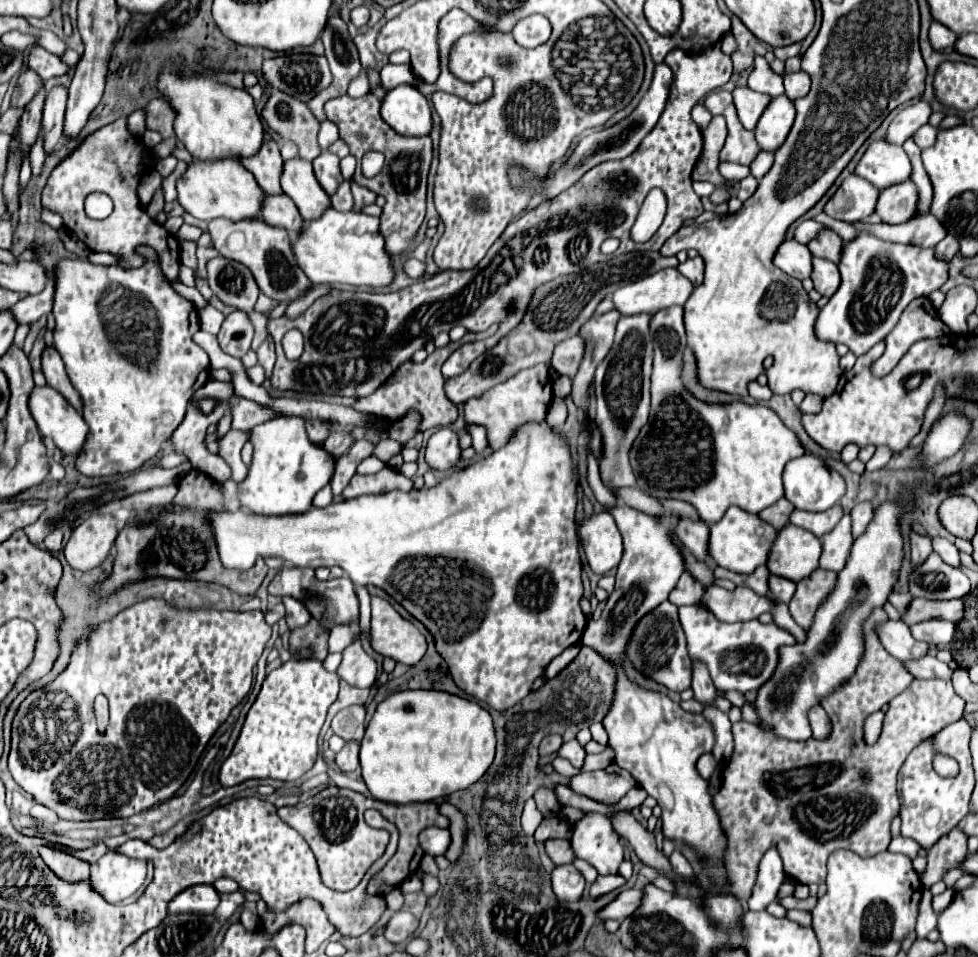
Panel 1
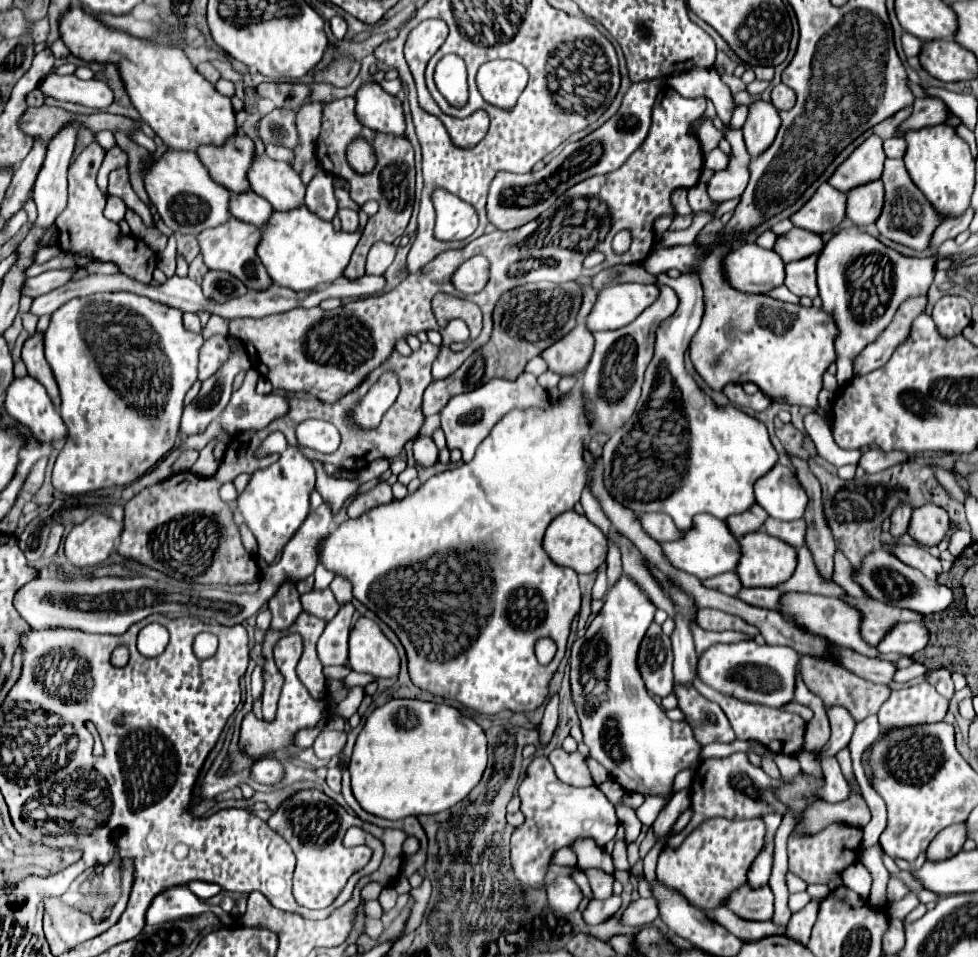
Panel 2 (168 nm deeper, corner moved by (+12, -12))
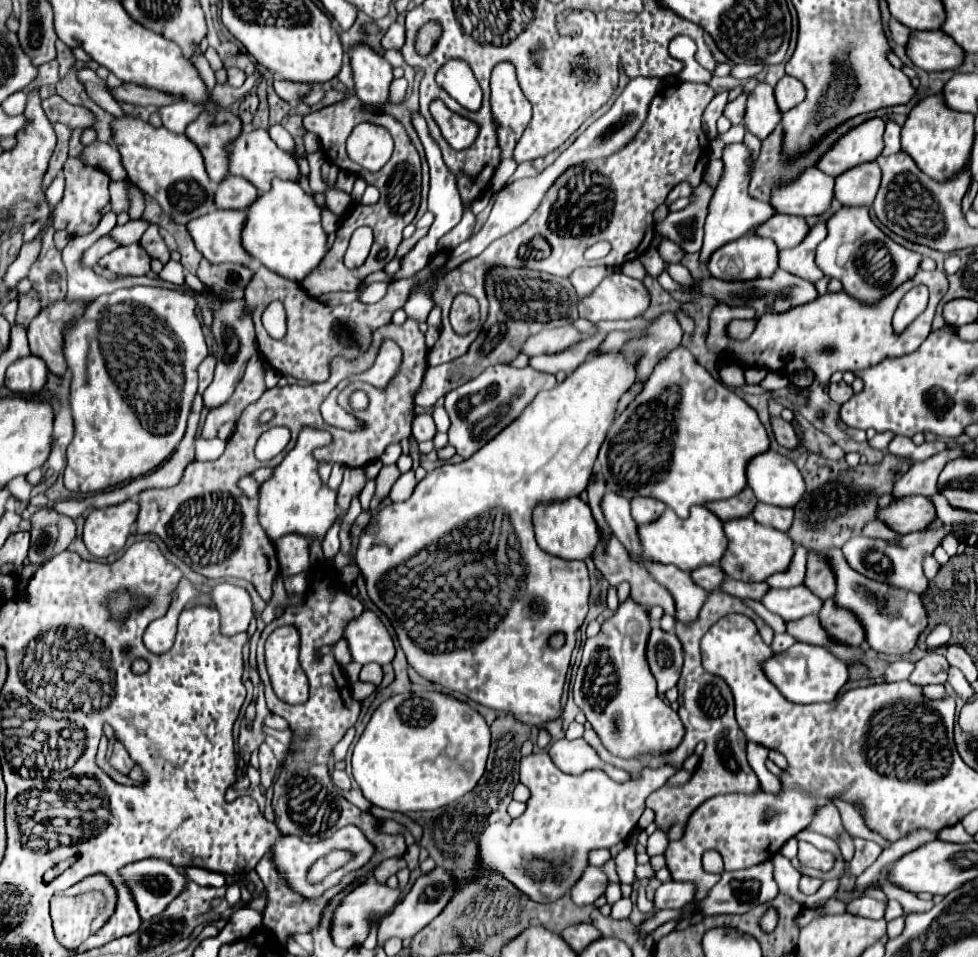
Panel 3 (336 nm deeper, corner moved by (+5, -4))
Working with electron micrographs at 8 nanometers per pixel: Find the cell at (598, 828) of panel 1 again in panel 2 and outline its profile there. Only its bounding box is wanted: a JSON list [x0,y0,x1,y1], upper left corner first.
[582,868,614,898]

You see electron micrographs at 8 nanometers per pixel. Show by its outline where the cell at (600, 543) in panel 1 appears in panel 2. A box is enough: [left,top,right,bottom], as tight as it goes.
[544,510,608,574]

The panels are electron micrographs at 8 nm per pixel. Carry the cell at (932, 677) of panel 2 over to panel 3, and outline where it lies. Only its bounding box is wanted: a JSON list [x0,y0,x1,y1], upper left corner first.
[909,652,949,686]

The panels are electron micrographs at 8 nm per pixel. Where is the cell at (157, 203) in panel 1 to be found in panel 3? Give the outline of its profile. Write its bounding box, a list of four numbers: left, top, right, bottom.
[43,96,96,130]

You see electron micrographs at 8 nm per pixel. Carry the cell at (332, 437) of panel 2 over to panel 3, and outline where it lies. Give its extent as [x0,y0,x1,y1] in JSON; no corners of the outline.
[259,428,337,542]

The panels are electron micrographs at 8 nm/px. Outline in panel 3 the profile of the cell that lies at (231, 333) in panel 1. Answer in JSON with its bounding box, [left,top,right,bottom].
[199,356,215,394]

